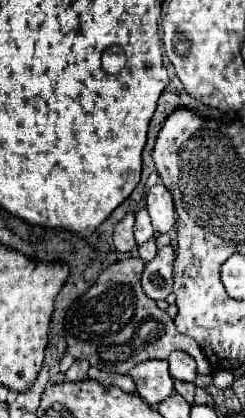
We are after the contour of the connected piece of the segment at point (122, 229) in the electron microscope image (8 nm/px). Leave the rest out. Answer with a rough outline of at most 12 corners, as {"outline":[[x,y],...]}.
{"outline":[[126,214],[114,228],[114,248],[132,252],[136,248],[132,228],[134,214]]}

